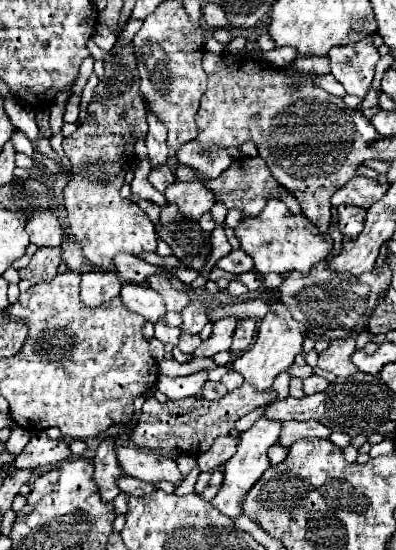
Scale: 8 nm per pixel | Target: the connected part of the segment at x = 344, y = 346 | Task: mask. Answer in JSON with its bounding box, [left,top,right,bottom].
[317,336,359,378]

